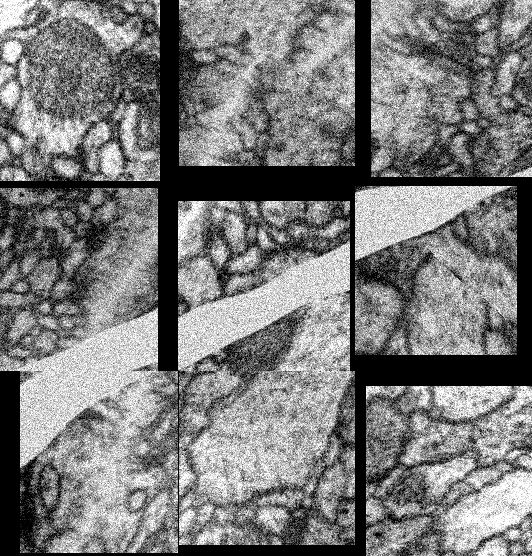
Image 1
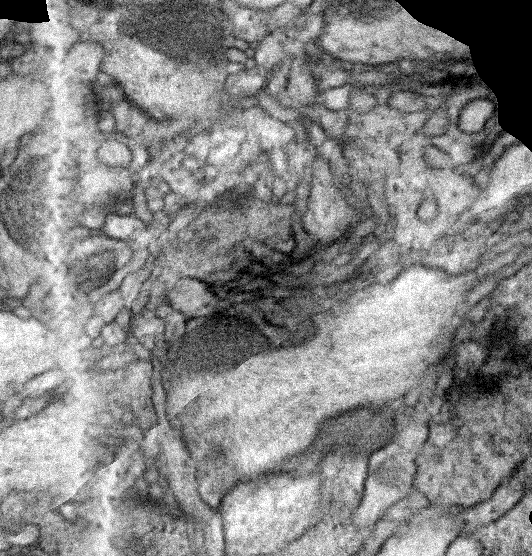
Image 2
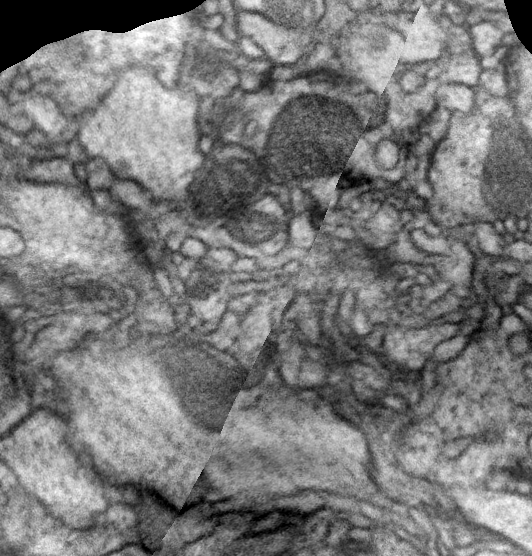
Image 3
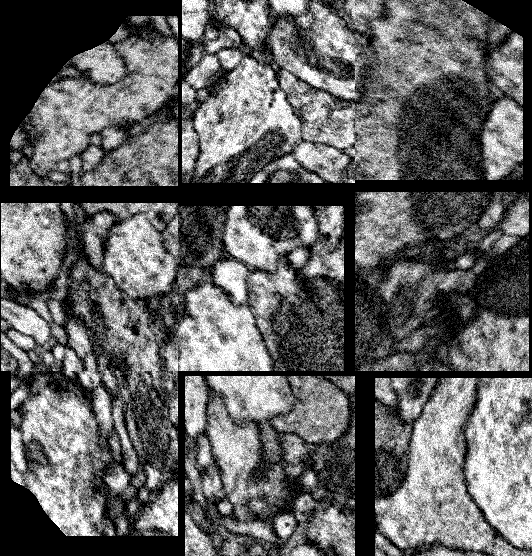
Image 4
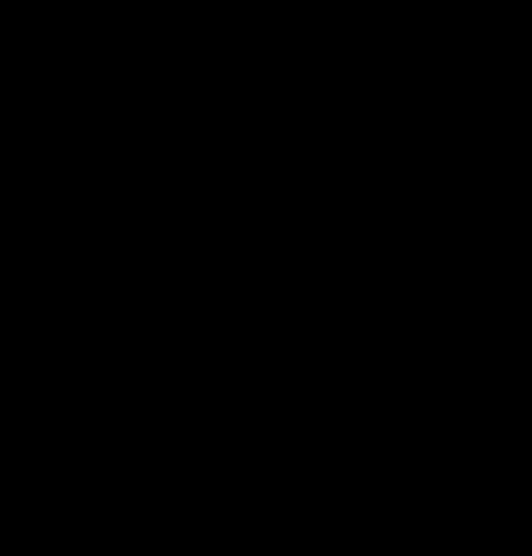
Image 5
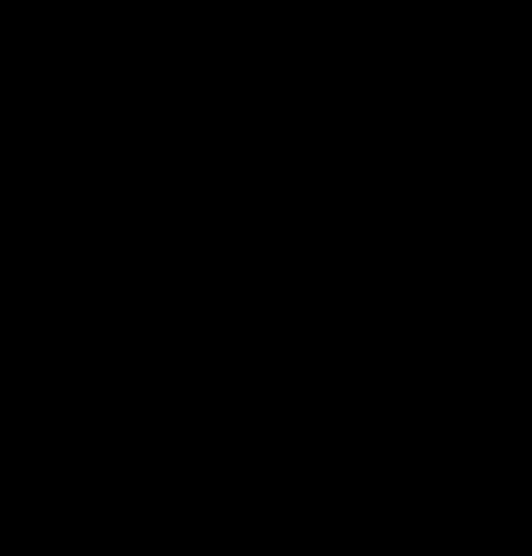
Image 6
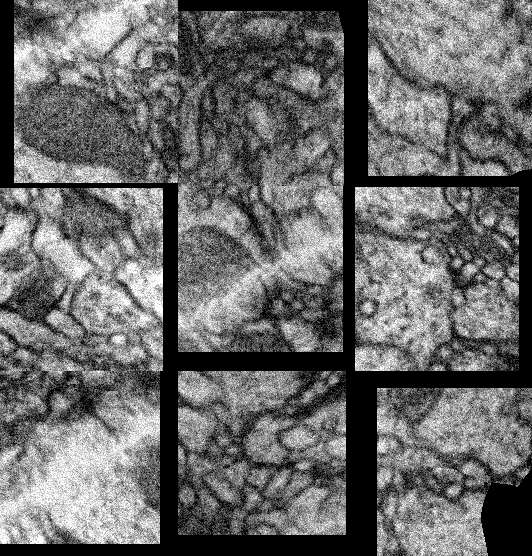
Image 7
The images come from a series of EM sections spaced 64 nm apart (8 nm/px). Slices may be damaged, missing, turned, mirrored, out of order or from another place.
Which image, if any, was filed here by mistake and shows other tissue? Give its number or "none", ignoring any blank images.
4

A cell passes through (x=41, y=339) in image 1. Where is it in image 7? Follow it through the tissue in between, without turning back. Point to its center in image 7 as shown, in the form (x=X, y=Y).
(x=494, y=271)

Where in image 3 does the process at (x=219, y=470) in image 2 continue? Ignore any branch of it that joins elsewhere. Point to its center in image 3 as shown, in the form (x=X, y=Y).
(x=43, y=390)

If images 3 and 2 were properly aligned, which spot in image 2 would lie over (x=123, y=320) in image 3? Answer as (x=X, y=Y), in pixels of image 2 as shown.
(x=135, y=411)

